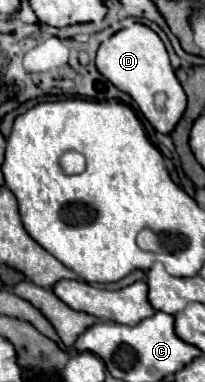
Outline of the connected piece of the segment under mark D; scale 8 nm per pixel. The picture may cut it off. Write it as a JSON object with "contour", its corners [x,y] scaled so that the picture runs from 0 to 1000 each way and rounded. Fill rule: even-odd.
{"contour":[[[644,63],[527,105],[507,105],[478,126],[468,147],[468,178],[507,204],[527,204],[585,241],[615,241],[644,251],[644,262],[673,272],[702,309],[790,351],[829,351],[859,319],[878,314],[898,283],[907,283],[907,246],[878,225],[878,215],[849,199],[849,178],[829,173],[820,136],[771,99],[751,79],[732,79],[702,63]],[[771,243],[810,249],[800,283],[771,283],[751,272],[751,251]]]}

